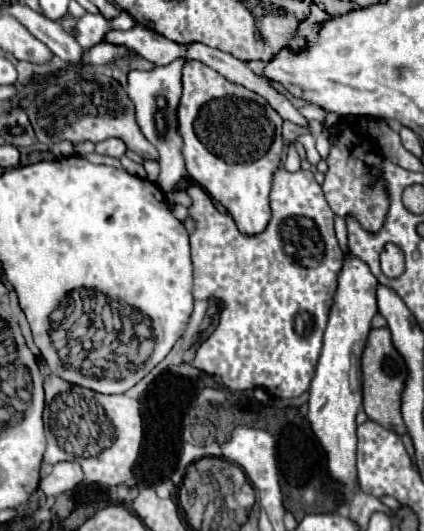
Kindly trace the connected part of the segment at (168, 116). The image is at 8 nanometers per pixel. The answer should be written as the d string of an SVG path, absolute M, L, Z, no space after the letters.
M176 58L166 66L154 66L152 70L130 70L128 72L128 98L134 102L136 124L142 134L156 146L160 152L160 178L158 186L164 192L170 192L182 178L188 176L182 156L182 136L178 132L178 104L182 96L182 68L186 58Z

